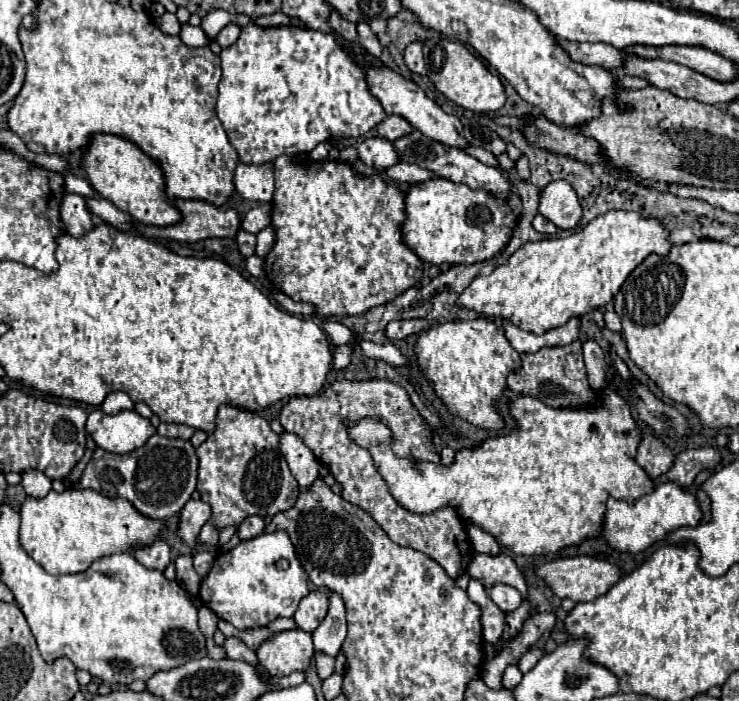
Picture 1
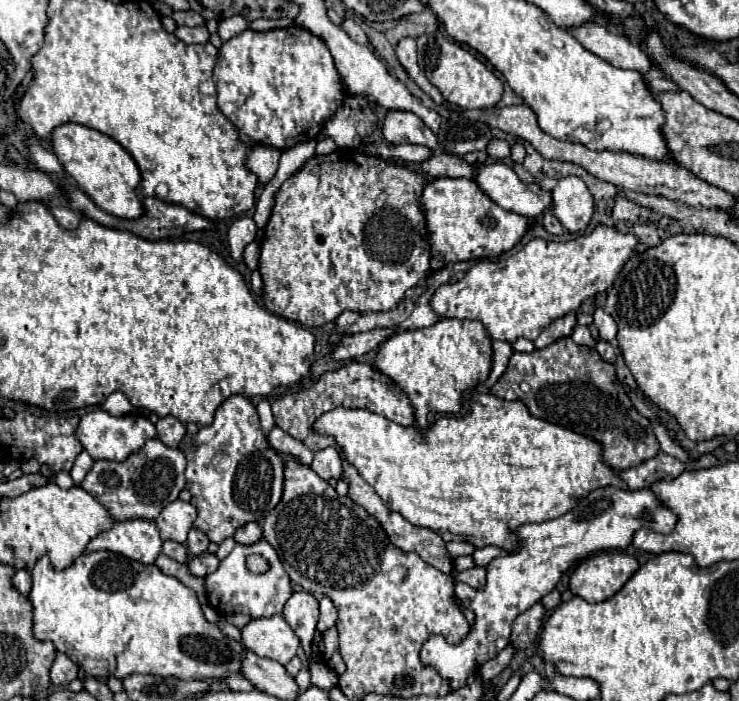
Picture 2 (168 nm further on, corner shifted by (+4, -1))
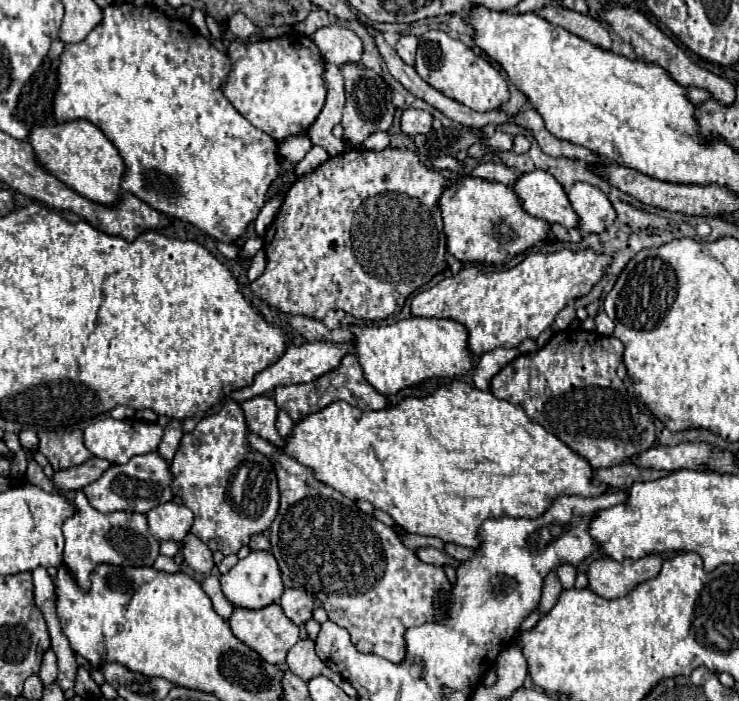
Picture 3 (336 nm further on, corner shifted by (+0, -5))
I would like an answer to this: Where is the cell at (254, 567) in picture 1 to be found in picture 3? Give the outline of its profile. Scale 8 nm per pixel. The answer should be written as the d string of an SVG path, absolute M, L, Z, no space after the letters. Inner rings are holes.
M252 551L246 559L240 559L226 575L222 575L220 583L228 601L246 609L262 609L270 603L276 603L284 591L278 563L270 551Z

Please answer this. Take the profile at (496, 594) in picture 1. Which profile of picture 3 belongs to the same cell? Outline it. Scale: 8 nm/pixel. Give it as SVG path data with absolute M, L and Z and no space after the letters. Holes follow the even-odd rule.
M426 545L426 547L418 547L418 549L416 549L416 555L418 555L420 561L424 561L424 563L432 563L432 565L438 565L438 567L442 567L442 565L446 565L446 563L450 563L452 567L460 565L456 559L452 559L450 555L446 555L446 551L442 551L442 549L434 549L434 547L430 547L430 545Z

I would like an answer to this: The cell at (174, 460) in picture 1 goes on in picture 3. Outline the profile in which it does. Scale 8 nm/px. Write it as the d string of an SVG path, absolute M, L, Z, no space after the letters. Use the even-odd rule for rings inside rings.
M156 451L148 455L136 455L124 465L112 465L100 479L82 487L90 505L102 513L128 511L128 513L148 513L150 509L172 501L172 473L168 461L164 461Z

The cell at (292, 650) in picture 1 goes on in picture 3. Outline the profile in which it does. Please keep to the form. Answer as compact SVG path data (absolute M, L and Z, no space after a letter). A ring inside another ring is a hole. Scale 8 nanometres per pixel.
M270 603L268 607L262 609L244 609L244 607L234 607L228 625L232 629L232 633L246 643L248 647L252 647L264 661L274 663L274 665L282 665L286 661L286 655L290 651L290 647L300 639L298 637L298 625L294 625L282 611L282 607L278 603Z

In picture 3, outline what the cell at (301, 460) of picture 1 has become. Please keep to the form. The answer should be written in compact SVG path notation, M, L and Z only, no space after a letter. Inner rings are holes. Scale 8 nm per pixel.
M280 409L278 417L276 417L276 429L278 429L278 433L288 433L292 429L292 425L294 425L294 421L290 419L290 415Z

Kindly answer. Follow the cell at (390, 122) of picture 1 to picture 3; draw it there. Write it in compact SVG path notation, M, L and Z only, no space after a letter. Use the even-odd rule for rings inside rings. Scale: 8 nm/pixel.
M408 107L402 113L402 131L406 135L418 135L418 133L428 133L432 129L432 115L422 109L412 109Z

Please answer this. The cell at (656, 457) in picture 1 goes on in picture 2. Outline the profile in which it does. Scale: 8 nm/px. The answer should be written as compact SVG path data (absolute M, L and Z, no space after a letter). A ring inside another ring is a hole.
M564 337L542 351L514 353L508 369L490 391L502 399L504 393L514 393L516 399L526 403L534 417L600 441L604 447L604 463L616 471L638 467L660 451L650 421L632 407L628 395L618 383L616 367L604 363L594 349L576 345L570 337ZM522 383L530 385L528 393L520 389Z

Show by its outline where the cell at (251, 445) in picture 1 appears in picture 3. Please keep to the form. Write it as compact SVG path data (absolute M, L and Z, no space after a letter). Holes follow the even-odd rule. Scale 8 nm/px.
M224 401L222 407L214 413L204 415L192 433L186 433L180 441L180 449L170 461L172 471L172 493L178 495L184 505L194 513L194 523L190 533L194 533L200 541L204 541L210 551L220 551L224 555L238 553L242 545L248 545L248 537L256 533L264 533L278 513L278 483L272 463L258 451L254 451L246 441L248 427L244 423L244 413L240 403Z

